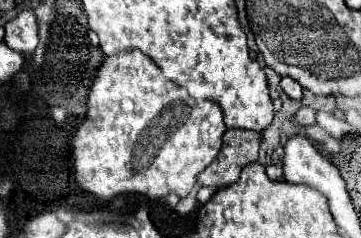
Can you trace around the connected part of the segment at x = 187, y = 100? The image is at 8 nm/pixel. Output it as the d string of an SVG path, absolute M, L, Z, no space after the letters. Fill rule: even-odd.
M123 51L119 55L107 55L103 59L103 63L99 65L99 69L95 73L95 79L93 79L93 85L89 89L87 115L85 115L83 123L79 125L75 137L73 137L73 169L75 169L73 179L83 191L95 195L101 201L113 199L115 195L123 195L123 193L139 193L139 195L145 195L145 197L151 197L151 199L163 199L169 193L175 193L177 197L183 199L193 189L193 185L197 181L197 175L217 157L217 153L223 145L223 133L225 131L227 131L227 127L223 123L223 111L217 103L211 103L211 99L191 99L187 89L179 87L177 83L171 83L169 79L165 79L163 73L159 71L159 65L153 59L147 59L147 55L143 55L143 51Z

